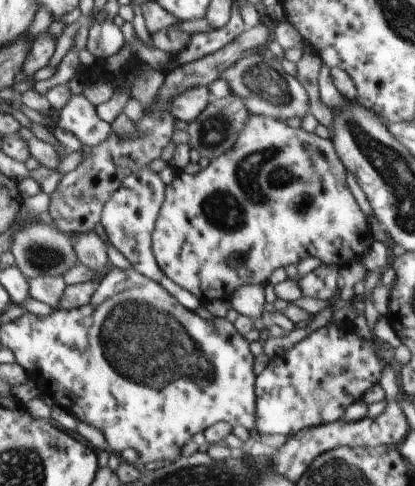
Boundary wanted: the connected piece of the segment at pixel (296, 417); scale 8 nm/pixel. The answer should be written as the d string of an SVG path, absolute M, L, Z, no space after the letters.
M328 323L312 332L308 337L288 349L284 355L275 357L258 377L258 432L262 434L285 434L296 436L302 429L310 429L336 422L342 418L344 410L362 398L362 394L380 382L380 376L388 362L376 356L380 350L378 340L362 340L348 328L340 328L340 324Z

